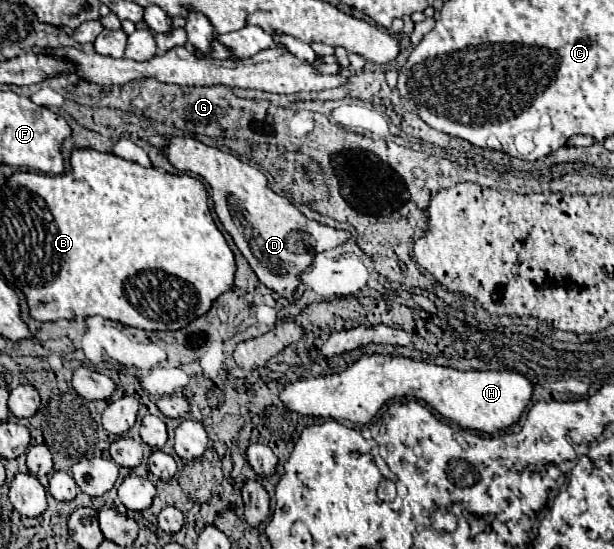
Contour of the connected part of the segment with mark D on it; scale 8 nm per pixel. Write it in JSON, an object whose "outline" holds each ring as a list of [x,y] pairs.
{"outline":[[[167,137],[163,153],[175,169],[201,175],[215,189],[211,193],[215,213],[233,237],[237,249],[259,281],[287,299],[293,297],[293,291],[299,285],[299,273],[311,265],[315,253],[333,249],[351,237],[347,231],[331,229],[307,219],[285,197],[279,197],[267,187],[267,179],[259,169],[239,161],[231,153],[207,147],[193,137]]]}

